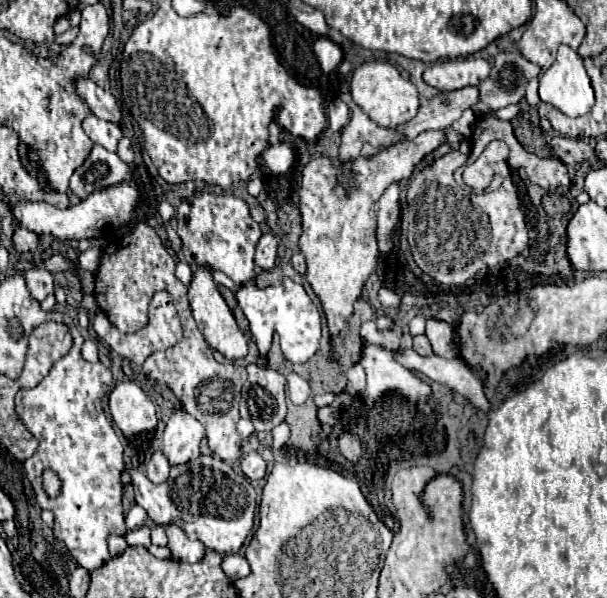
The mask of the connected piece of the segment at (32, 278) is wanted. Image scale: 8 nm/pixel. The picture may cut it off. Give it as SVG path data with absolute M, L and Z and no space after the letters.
M32 268L28 272L24 272L24 278L26 278L26 284L28 284L28 290L30 290L30 296L38 302L42 302L48 294L54 292L54 280L52 280L52 274L46 272L46 270L40 270L40 268Z

